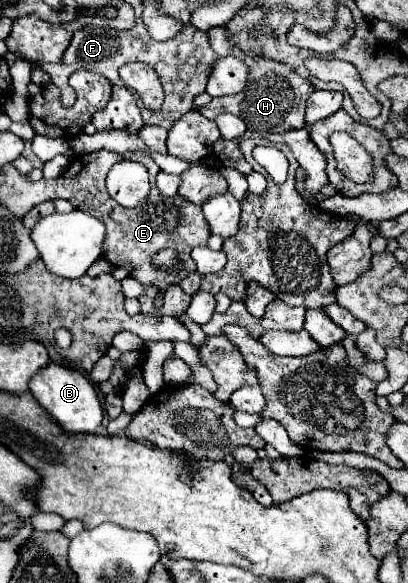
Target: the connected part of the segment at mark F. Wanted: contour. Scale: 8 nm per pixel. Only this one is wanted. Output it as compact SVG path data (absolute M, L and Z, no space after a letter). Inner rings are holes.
M136 18L136 26L130 30L86 26L86 28L80 28L78 32L74 32L72 42L64 52L62 64L34 64L34 62L30 62L30 64L32 64L32 70L42 68L44 72L50 74L52 82L62 90L64 104L70 106L70 104L74 104L74 94L72 94L72 88L68 86L68 78L76 70L92 70L92 72L106 76L112 84L118 84L120 82L118 68L120 66L124 66L128 62L146 62L156 70L166 98L164 98L164 104L158 112L146 110L146 114L142 114L142 118L146 124L162 126L162 128L170 130L174 126L174 122L180 116L184 116L184 112L190 112L188 108L192 108L194 96L204 92L206 80L208 80L212 66L216 62L214 58L218 58L214 54L214 50L210 48L208 36L204 32L194 30L190 26L190 22L182 22L180 18L176 18L176 20L182 24L182 32L178 32L178 36L164 40L164 42L158 42L152 36L148 36L148 30L146 30L146 24L142 22L142 18Z

